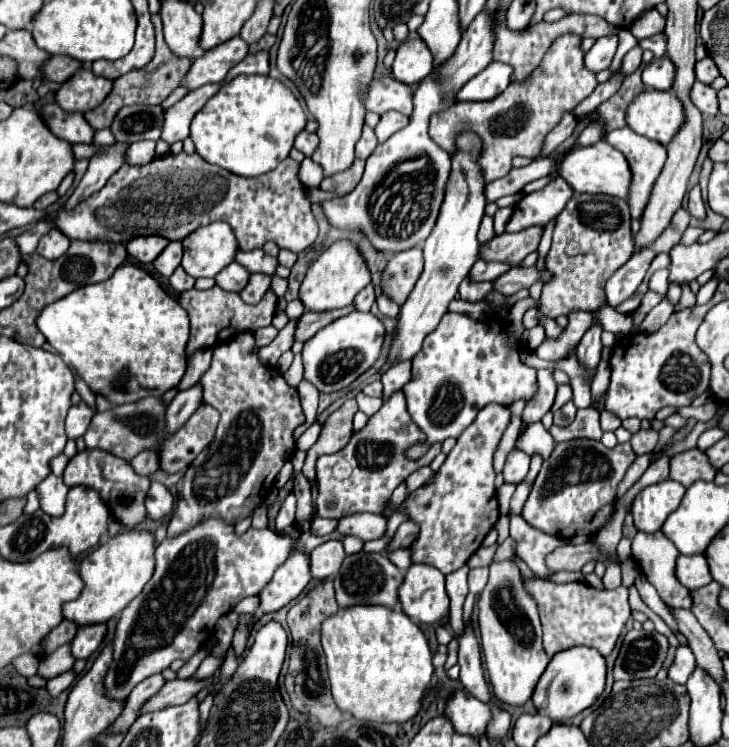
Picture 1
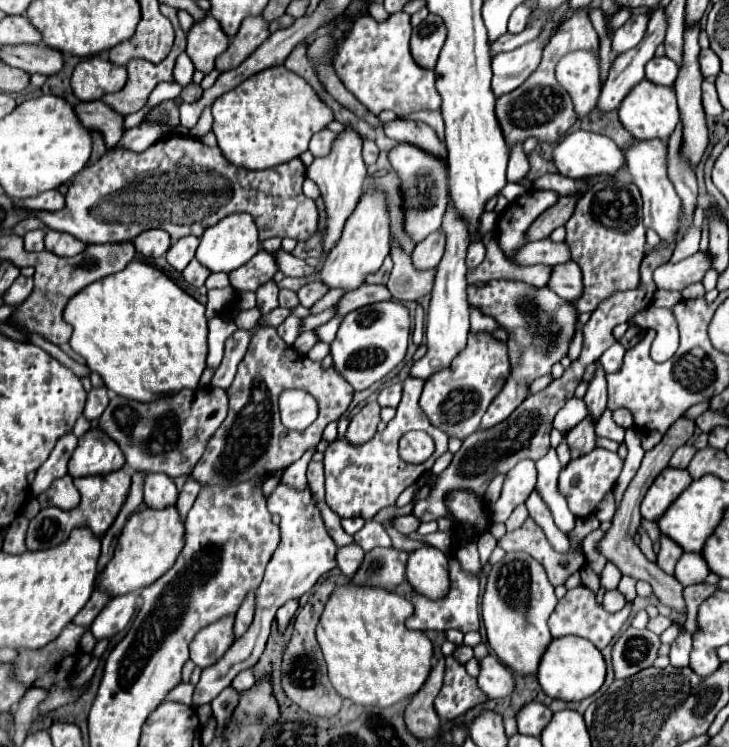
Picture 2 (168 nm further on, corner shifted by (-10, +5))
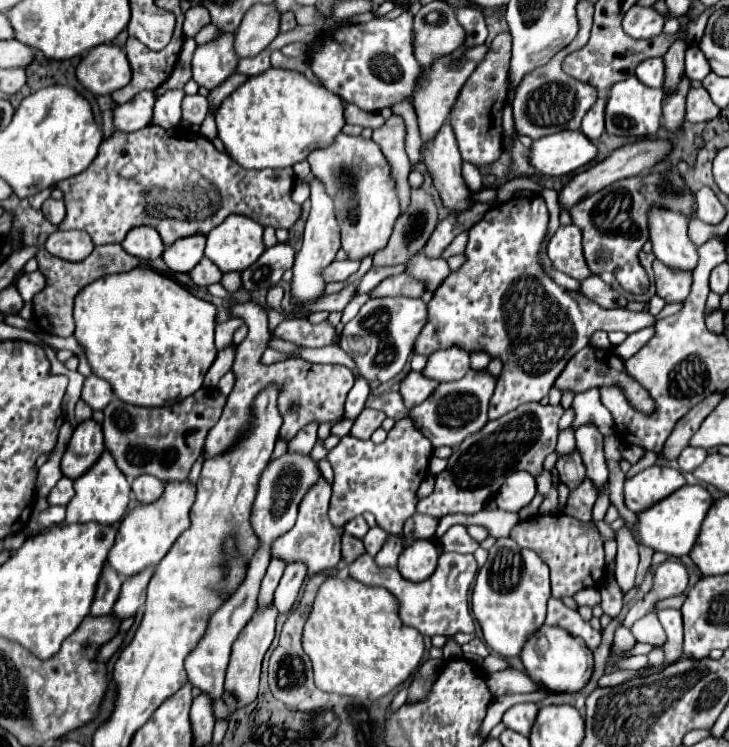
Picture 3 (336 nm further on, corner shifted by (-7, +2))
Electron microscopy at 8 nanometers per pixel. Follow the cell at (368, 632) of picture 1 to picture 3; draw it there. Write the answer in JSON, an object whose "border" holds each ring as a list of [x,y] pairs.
{"border":[[[327,577],[317,591],[311,613],[303,627],[303,651],[311,659],[315,685],[321,691],[335,695],[351,695],[357,699],[379,699],[393,691],[397,685],[401,685],[413,673],[413,669],[423,657],[425,643],[419,631],[403,625],[397,615],[395,597],[391,597],[387,589],[371,585],[367,587],[365,583],[359,583],[351,577]]]}

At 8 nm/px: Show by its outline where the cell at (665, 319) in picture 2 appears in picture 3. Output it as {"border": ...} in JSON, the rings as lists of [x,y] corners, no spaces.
{"border":[[[515,197],[489,209],[483,215],[483,219],[469,229],[465,263],[457,271],[453,271],[441,283],[441,287],[435,289],[433,299],[427,303],[429,323],[425,325],[413,347],[413,353],[425,357],[429,357],[439,349],[455,345],[467,353],[483,351],[489,353],[491,359],[501,359],[503,369],[495,387],[495,395],[491,397],[489,405],[491,421],[503,417],[507,411],[513,411],[523,403],[541,401],[553,387],[553,381],[563,371],[567,361],[579,349],[589,345],[589,339],[595,331],[635,333],[655,323],[655,317],[651,313],[635,313],[629,311],[627,307],[605,309],[599,307],[597,303],[591,303],[591,299],[587,299],[579,291],[569,291],[557,285],[543,271],[539,261],[539,247],[545,241],[547,231],[549,231],[549,211],[543,197]]]}

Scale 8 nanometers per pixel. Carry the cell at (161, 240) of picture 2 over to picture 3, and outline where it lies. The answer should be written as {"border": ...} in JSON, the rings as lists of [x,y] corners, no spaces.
{"border":[[[133,227],[133,231],[129,231],[127,237],[123,239],[121,247],[127,253],[131,253],[139,259],[145,259],[145,261],[161,257],[161,253],[165,249],[159,233],[153,227]]]}

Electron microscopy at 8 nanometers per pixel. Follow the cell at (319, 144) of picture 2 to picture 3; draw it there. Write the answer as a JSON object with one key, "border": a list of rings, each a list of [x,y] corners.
{"border":[[[339,133],[331,147],[313,151],[307,161],[311,175],[325,185],[327,195],[333,199],[335,219],[341,227],[341,245],[349,253],[349,259],[363,259],[383,249],[399,217],[399,195],[391,165],[381,153],[381,147],[373,139]]]}

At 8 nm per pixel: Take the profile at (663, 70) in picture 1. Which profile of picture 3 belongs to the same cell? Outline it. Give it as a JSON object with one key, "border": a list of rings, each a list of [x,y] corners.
{"border":[[[661,57],[655,59],[645,59],[639,67],[637,67],[637,79],[647,85],[647,87],[663,87],[663,79],[665,79],[665,65]]]}

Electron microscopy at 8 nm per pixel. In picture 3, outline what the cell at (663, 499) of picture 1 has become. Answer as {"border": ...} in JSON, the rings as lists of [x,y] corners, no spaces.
{"border":[[[653,465],[625,481],[625,505],[639,513],[683,487],[685,475],[673,467]]]}

